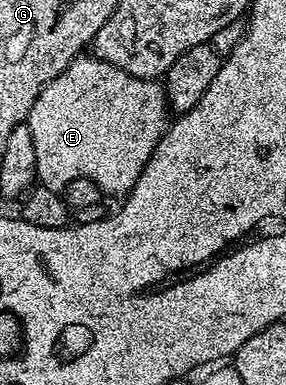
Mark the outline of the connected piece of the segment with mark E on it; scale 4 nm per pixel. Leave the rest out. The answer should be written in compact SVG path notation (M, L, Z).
M76 58L61 75L45 85L38 101L34 101L34 109L30 109L27 124L30 137L34 137L36 177L43 186L60 193L67 183L81 175L98 184L105 196L124 197L138 181L146 161L150 161L158 141L168 129L168 97L157 80L134 77L103 58L84 58Z

